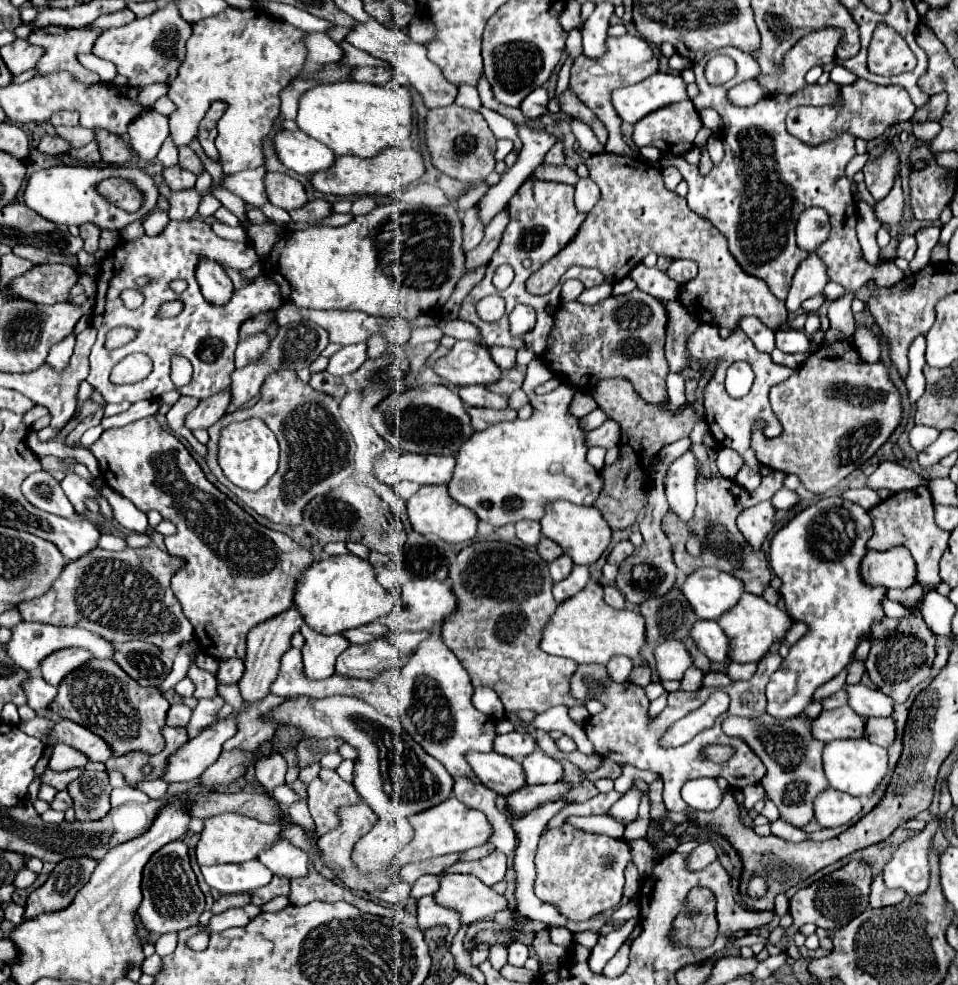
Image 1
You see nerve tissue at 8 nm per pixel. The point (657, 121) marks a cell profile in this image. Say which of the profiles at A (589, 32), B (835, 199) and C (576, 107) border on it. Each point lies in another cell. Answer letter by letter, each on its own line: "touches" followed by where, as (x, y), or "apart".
A: apart
B: touches (695, 107)
C: apart

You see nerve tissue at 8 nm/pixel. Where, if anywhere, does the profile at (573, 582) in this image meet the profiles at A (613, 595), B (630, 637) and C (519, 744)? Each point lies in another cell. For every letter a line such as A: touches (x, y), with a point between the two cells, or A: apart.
A: apart
B: touches (575, 593)
C: apart

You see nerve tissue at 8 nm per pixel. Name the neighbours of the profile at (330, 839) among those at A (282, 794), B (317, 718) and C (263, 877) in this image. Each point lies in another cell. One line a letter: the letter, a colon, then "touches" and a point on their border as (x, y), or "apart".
A: apart
B: touches (370, 807)
C: apart

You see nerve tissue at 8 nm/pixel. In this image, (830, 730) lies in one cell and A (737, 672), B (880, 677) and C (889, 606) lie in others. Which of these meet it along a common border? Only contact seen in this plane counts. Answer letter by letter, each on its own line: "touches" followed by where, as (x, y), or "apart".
A: apart
B: apart
C: apart

